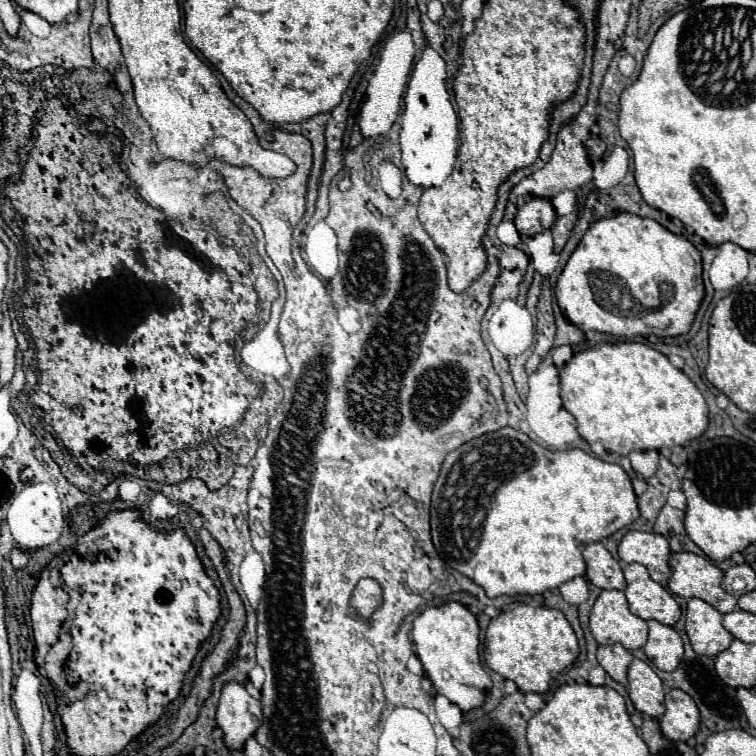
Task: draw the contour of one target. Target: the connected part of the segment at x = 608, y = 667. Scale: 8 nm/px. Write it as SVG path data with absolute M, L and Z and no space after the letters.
M620 643L614 645L600 645L598 647L598 665L604 667L604 671L618 683L626 685L626 671L632 661L632 653L624 649Z

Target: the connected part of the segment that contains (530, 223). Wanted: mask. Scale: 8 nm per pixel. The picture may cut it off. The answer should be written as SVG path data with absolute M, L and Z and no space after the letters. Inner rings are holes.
M532 197L516 213L514 225L522 235L536 235L550 229L556 221L556 211L548 199Z

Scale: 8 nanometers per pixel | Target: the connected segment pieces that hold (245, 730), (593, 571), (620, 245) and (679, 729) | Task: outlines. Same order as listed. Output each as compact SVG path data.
M242 683L224 685L216 713L216 725L222 729L228 749L244 749L244 743L262 725L260 701L250 697Z
M590 543L582 551L586 561L586 577L600 589L624 591L626 581L620 563L604 549L602 543Z
M616 213L614 217L594 221L574 249L574 253L570 255L556 283L558 305L576 327L580 327L582 331L592 329L600 333L612 333L627 340L648 335L664 339L688 333L702 303L702 297L704 283L700 251L688 239L668 231L658 221L632 213Z
M668 689L664 707L666 713L658 721L666 739L686 741L696 735L700 725L700 713L690 695L680 689Z

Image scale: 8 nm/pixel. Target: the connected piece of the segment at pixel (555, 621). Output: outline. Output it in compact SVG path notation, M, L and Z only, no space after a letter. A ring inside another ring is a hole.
M518 605L494 617L486 629L484 659L504 679L512 679L522 693L545 694L550 681L578 659L578 639L560 609Z

